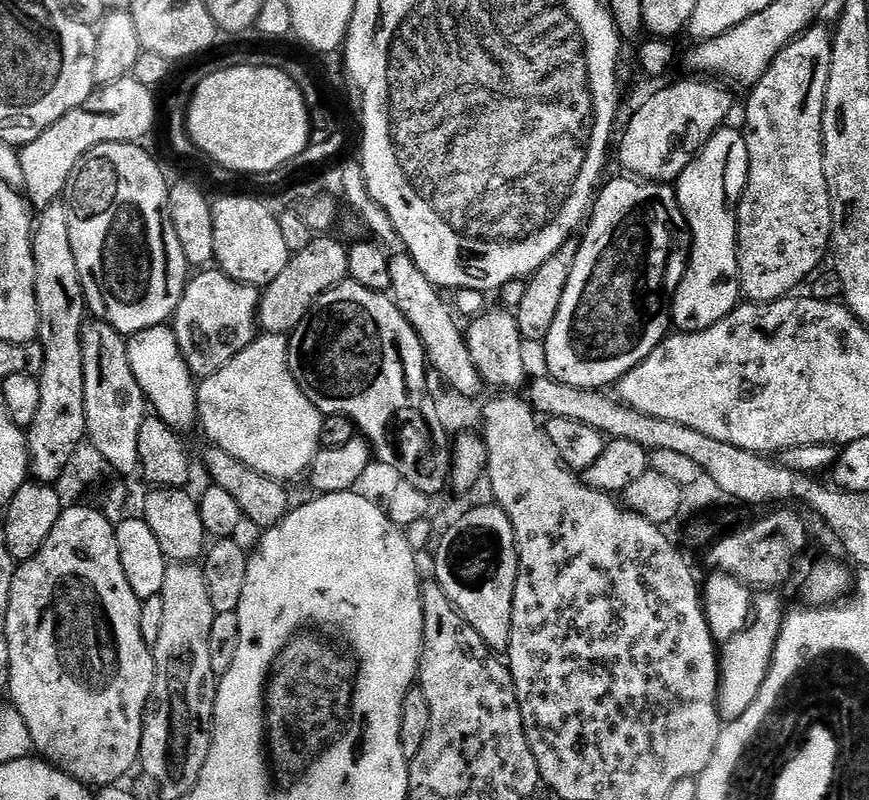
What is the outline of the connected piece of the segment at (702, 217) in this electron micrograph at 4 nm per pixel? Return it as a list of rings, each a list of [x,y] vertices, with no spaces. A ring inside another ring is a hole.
[[[721,126],[712,133],[707,144],[690,162],[690,166],[684,168],[684,173],[675,185],[680,209],[688,223],[688,230],[692,233],[692,255],[688,257],[688,268],[684,271],[684,277],[672,298],[671,306],[673,325],[684,334],[701,332],[717,324],[719,320],[728,320],[736,308],[736,303],[742,300],[738,266],[740,254],[736,251],[736,218],[733,205],[732,208],[728,205],[728,176],[747,177],[750,154],[743,131],[739,127],[728,127]]]

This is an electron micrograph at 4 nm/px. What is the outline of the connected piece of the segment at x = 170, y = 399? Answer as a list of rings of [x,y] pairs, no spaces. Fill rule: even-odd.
[[[159,324],[127,337],[128,357],[134,376],[148,398],[151,411],[172,428],[197,427],[200,415],[200,389],[192,377],[193,365],[187,359],[175,331],[168,324]]]

